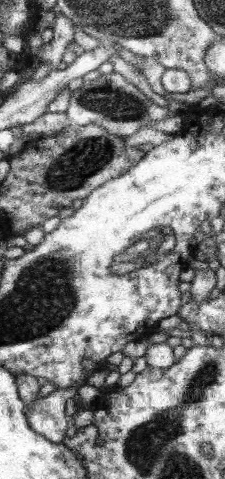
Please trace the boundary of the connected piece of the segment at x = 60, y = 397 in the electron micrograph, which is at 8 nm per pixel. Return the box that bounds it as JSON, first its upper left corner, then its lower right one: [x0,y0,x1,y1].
[26,383,82,443]

